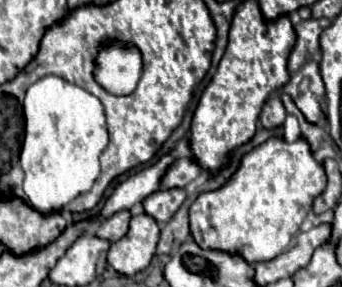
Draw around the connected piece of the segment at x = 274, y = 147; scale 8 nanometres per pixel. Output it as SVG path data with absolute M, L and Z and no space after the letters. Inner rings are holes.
M269 137L243 155L237 171L225 185L197 195L189 213L191 235L203 249L239 253L249 263L269 261L291 245L303 219L311 211L313 199L319 197L323 189L323 163L313 157L303 137L293 143L281 137Z

